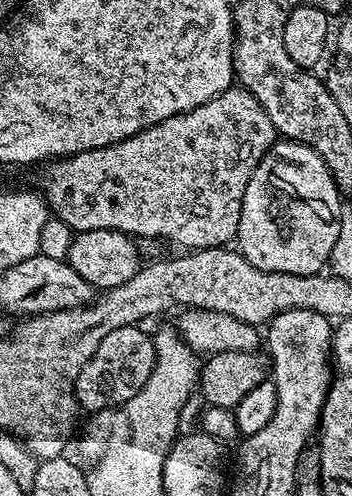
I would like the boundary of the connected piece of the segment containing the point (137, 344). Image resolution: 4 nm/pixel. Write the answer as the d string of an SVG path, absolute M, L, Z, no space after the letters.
M125 325L113 330L76 378L75 398L79 409L101 414L113 409L113 404L125 406L148 382L154 369L154 342L149 335L141 332L141 327Z

